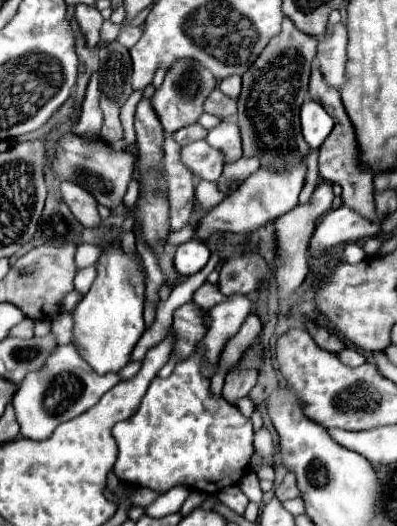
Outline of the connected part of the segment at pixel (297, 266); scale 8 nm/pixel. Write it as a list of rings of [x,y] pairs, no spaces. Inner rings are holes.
[[[324,182],[320,184],[312,198],[306,204],[300,204],[296,208],[292,208],[288,214],[284,214],[282,218],[276,220],[276,236],[278,236],[278,258],[276,258],[276,284],[278,284],[278,298],[286,300],[294,294],[294,290],[304,282],[306,274],[308,274],[308,242],[312,238],[314,232],[314,222],[320,214],[328,212],[332,208],[332,182]]]

